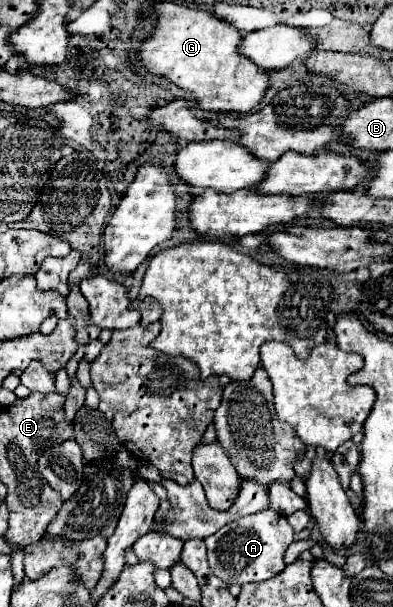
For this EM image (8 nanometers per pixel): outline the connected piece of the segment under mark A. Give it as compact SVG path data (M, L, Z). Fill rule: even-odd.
M265 509L261 513L249 515L241 521L229 523L219 529L215 535L207 537L207 559L209 569L227 585L243 585L243 583L258 583L271 579L285 569L283 553L293 543L293 529L287 521L279 521L281 515Z

